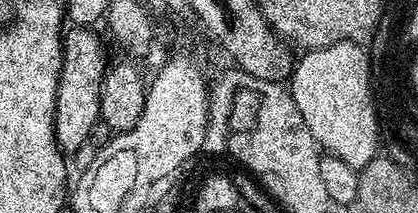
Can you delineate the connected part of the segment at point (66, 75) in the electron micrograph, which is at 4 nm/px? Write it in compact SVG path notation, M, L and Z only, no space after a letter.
M72 27L64 37L64 58L56 96L54 131L60 152L72 155L88 143L96 121L100 120L100 84L104 81L104 45L88 27Z

